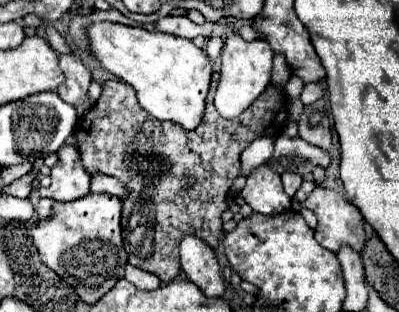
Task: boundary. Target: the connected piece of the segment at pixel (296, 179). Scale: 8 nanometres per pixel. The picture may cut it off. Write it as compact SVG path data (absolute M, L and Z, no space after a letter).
M284 173L282 175L282 183L284 183L284 191L286 195L294 197L294 193L298 191L298 187L302 185L303 178L300 175L294 175L294 173Z

